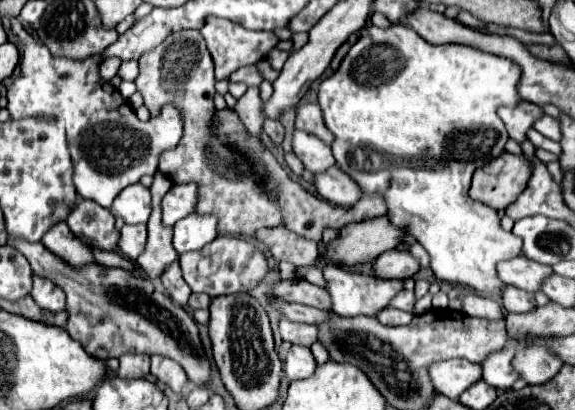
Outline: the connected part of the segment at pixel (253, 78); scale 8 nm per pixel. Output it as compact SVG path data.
M247 65L247 67L241 67L237 69L235 73L229 75L229 83L245 83L245 85L257 85L261 83L261 75L257 73L257 67L255 65Z

